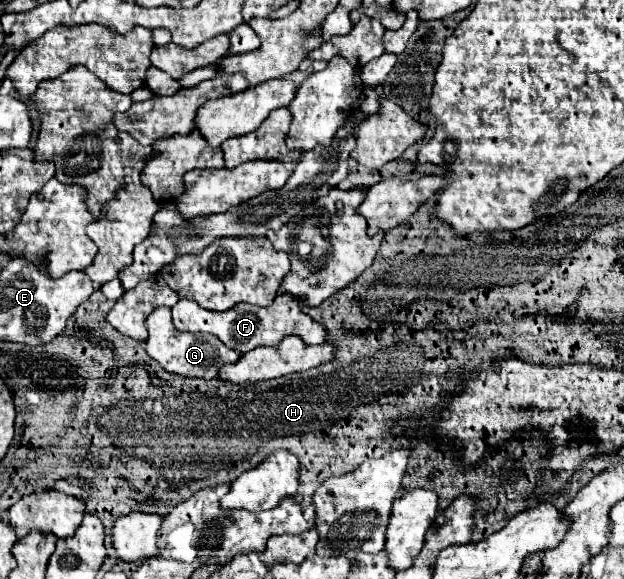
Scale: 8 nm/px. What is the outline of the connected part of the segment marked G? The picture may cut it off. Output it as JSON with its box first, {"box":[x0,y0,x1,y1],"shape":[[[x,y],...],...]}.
{"box":[145,308,237,380],"shape":[[[157,308],[147,318],[147,330],[149,338],[145,342],[147,354],[161,364],[163,370],[179,376],[193,376],[193,378],[205,378],[211,380],[217,376],[217,368],[225,364],[233,364],[237,360],[237,352],[225,348],[221,340],[209,334],[189,334],[189,332],[175,332],[171,322],[171,310],[169,308]]]}

